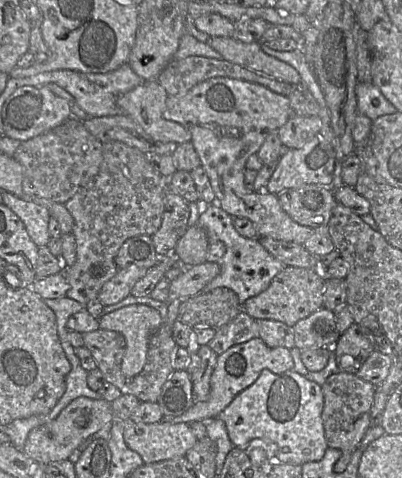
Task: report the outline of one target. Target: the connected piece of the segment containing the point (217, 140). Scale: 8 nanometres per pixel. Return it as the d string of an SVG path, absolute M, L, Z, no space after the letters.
M215 77L183 94L169 96L162 116L181 124L190 132L190 142L209 177L216 203L232 217L241 216L251 220L258 237L302 245L314 233L314 228L296 223L283 211L277 195L266 190L250 190L244 181L247 159L258 152L271 132L277 131L290 119L287 96L257 83Z

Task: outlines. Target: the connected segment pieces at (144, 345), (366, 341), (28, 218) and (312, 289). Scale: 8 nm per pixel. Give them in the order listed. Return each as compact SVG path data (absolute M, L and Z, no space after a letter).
M134 304L105 313L99 317L98 321L100 328L117 331L124 336L126 349L121 362L121 370L127 377L138 375L147 360L149 340L163 322L159 311L148 305Z
M353 323L334 344L340 371L356 373L376 350L375 336L364 326Z
M2 192L2 204L10 208L24 223L25 228L38 246L47 246L51 236L48 231L51 214L47 207L18 197L11 192Z
M285 266L266 290L246 299L243 311L255 319L270 319L293 326L324 307L323 291L326 277L319 270Z

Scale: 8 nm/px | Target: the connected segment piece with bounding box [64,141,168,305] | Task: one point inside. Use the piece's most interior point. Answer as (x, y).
(125, 198)

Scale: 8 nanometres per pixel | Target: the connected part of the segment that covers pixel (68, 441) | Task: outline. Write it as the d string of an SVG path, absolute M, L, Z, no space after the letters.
M78 397L63 408L56 418L32 429L22 451L28 457L40 462L54 462L68 459L76 448L89 436L115 419L111 403L101 399Z

